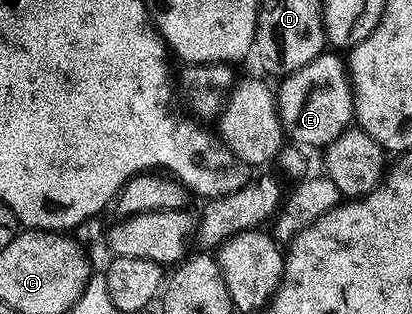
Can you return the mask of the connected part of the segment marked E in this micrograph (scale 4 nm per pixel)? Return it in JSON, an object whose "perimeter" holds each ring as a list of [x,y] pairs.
{"perimeter":[[[323,52],[304,68],[300,68],[294,74],[287,74],[285,78],[281,79],[280,86],[282,86],[283,94],[279,93],[276,98],[278,120],[285,137],[289,141],[291,138],[295,142],[293,144],[295,147],[318,146],[318,148],[324,148],[328,144],[332,144],[332,140],[336,140],[336,136],[343,134],[351,125],[354,106],[348,83],[348,70],[343,59],[341,62],[337,57],[341,58],[337,53]]]}

